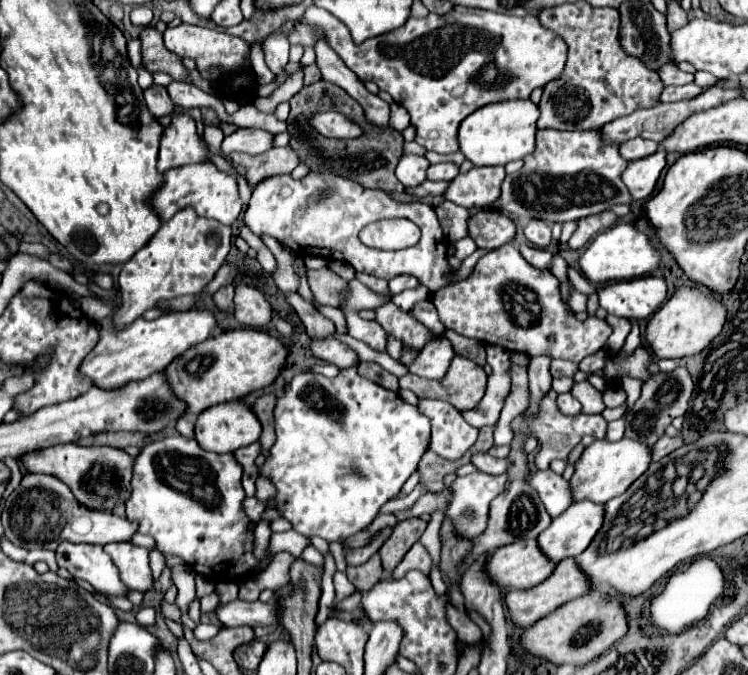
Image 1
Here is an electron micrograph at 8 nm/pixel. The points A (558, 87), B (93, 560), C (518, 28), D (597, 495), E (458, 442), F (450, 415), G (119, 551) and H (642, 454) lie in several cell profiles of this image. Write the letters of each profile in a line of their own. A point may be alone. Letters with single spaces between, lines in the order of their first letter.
A
B
C
D H
E F
G

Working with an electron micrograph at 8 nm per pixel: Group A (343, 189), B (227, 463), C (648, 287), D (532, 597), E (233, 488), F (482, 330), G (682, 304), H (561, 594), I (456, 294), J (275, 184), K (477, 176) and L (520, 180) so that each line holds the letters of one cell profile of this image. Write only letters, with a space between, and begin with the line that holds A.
A J
B E
C
D H
F I
G
K
L

